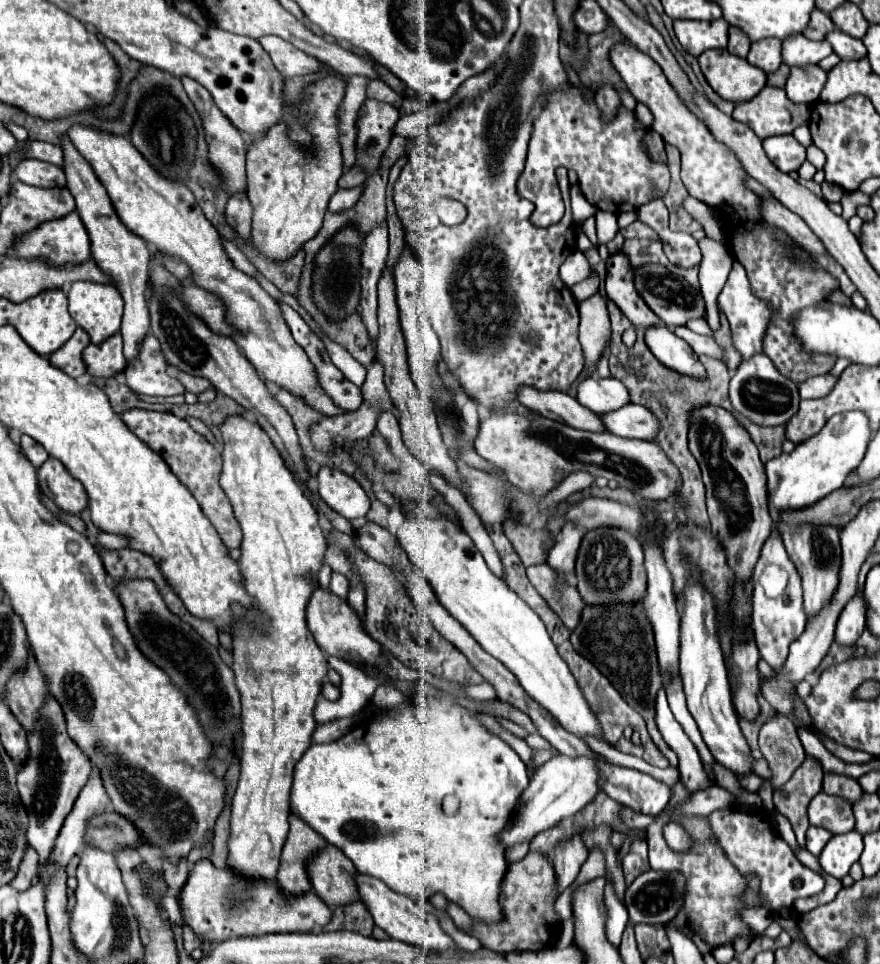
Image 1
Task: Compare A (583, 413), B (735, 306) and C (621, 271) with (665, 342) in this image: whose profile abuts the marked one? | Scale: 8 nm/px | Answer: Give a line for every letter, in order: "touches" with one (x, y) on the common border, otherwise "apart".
A: apart
B: apart
C: touches (653, 325)

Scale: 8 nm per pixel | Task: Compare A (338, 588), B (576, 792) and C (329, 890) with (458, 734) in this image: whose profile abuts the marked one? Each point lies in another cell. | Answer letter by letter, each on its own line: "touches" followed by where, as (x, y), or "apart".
A: apart
B: touches (515, 814)
C: touches (345, 855)

